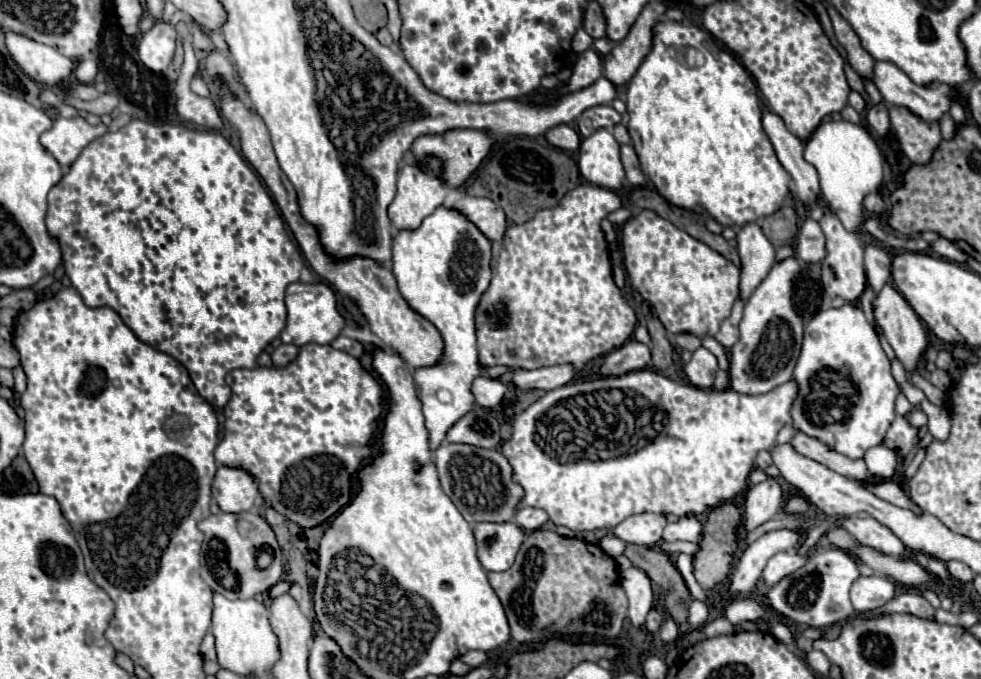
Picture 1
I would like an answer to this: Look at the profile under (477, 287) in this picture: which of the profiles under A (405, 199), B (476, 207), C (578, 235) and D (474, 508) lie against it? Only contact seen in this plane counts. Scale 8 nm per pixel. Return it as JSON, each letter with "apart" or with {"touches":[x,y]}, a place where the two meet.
{"A":{"touches":[421,222]},"B":{"touches":[470,221]},"C":{"touches":[478,303]},"D":{"touches":[438,447]}}

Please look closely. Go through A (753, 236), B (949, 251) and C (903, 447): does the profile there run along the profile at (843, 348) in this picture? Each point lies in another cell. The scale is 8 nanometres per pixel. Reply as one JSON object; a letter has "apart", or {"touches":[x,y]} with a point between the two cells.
{"A":"apart","B":"apart","C":{"touches":[888,429]}}

